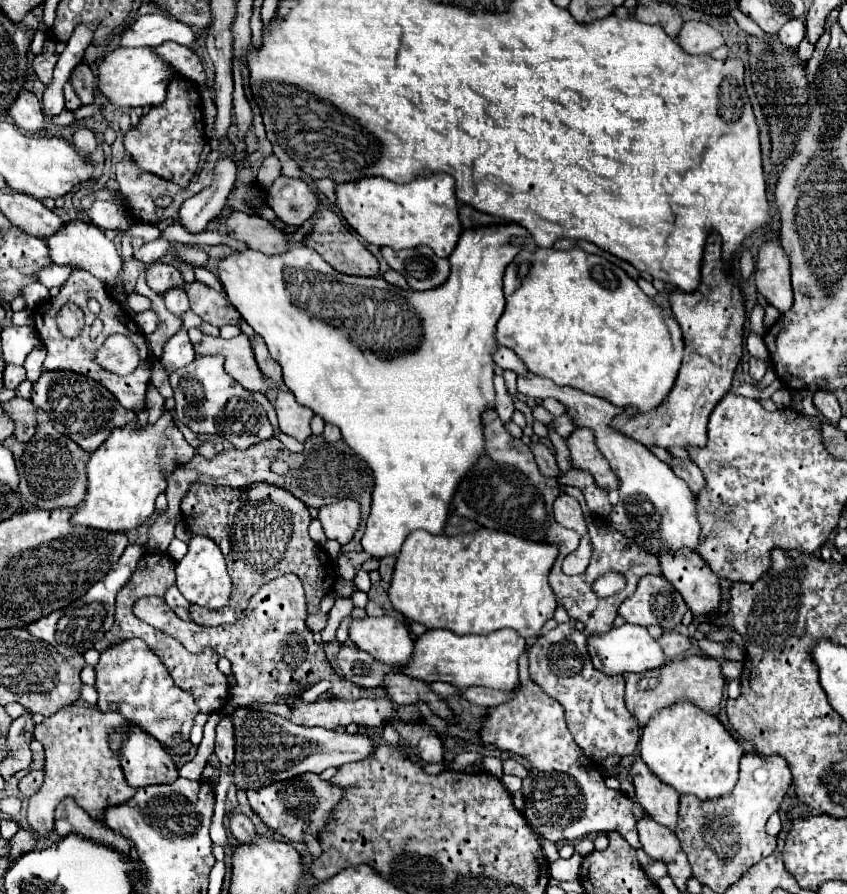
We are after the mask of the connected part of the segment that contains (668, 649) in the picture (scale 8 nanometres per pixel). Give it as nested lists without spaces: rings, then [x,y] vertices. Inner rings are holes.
[[[672,630],[664,632],[664,634],[658,638],[658,642],[660,642],[660,646],[662,646],[666,658],[670,658],[670,660],[674,660],[674,658],[686,654],[688,648],[692,646],[692,642],[690,642],[688,636],[678,634],[678,632],[672,632]]]

